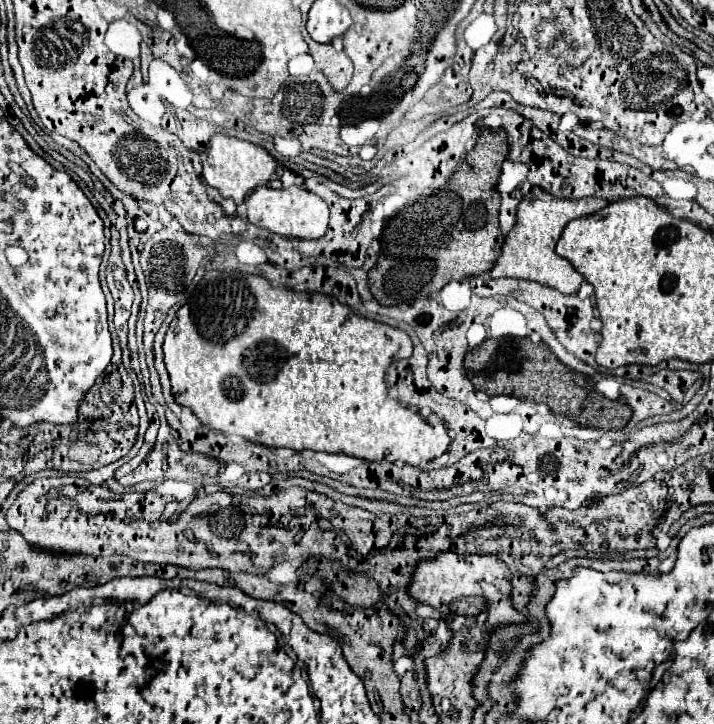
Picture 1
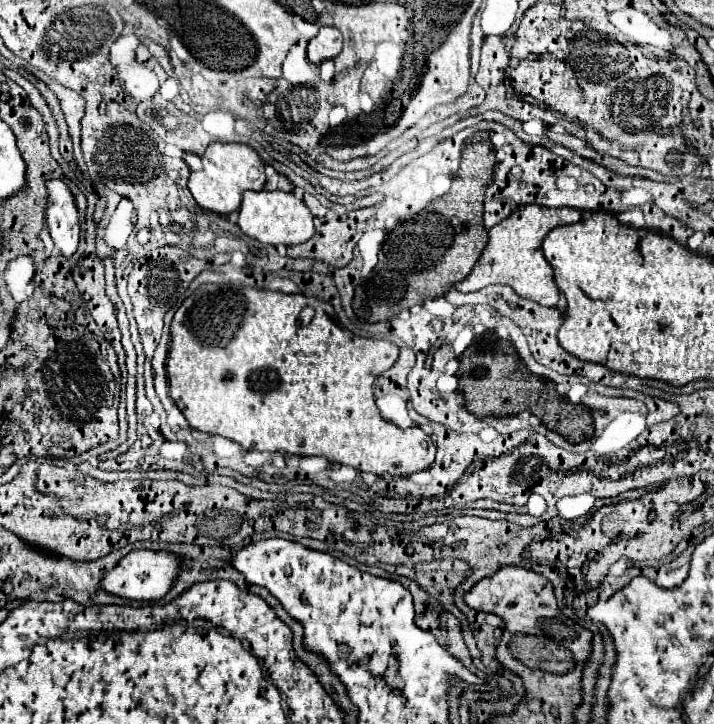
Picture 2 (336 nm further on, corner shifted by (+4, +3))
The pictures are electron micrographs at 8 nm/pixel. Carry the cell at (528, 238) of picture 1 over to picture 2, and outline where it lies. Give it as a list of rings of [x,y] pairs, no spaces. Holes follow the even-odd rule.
[[[537,204],[517,208],[507,220],[489,230],[489,242],[481,258],[477,260],[471,274],[465,280],[457,282],[455,288],[459,292],[477,292],[479,288],[485,288],[489,284],[507,284],[521,298],[533,300],[543,306],[555,306],[559,300],[559,290],[553,280],[553,268],[541,252],[541,242],[553,228],[575,224],[579,220],[581,212],[575,208],[543,208]]]

